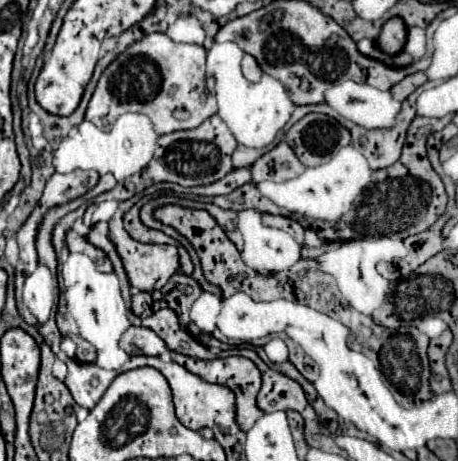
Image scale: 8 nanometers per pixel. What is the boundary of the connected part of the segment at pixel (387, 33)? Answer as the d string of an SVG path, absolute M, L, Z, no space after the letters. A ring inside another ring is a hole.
M391 18L391 20L387 20L385 26L383 26L383 30L381 30L381 36L379 36L379 40L377 40L379 48L381 48L385 54L395 56L395 54L399 54L399 52L403 50L405 42L407 42L407 28L405 28L403 20L401 20L401 18Z

